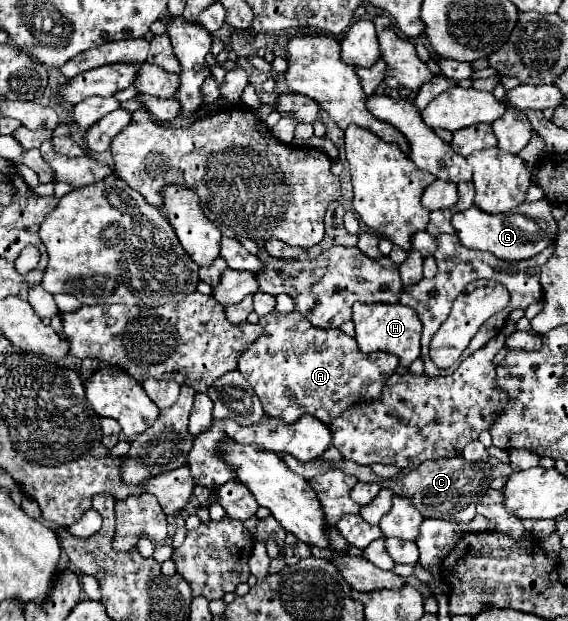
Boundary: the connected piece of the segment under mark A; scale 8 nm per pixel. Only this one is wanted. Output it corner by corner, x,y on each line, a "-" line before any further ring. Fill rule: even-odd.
273,311
271,315
261,317
259,325
263,327
263,335
241,355
237,369
255,389
257,397
263,403
263,411
267,415
287,419
287,423
291,423
291,419
299,419
299,415
303,413
315,415
319,421
329,423
341,411
351,407
351,403
355,403
357,399
377,399
387,379
395,373
399,365
399,359
391,353
381,351
371,355
361,353
357,341
345,335
341,329
311,327
311,323
307,323
307,319
303,319
303,315
299,315
297,311
293,313

